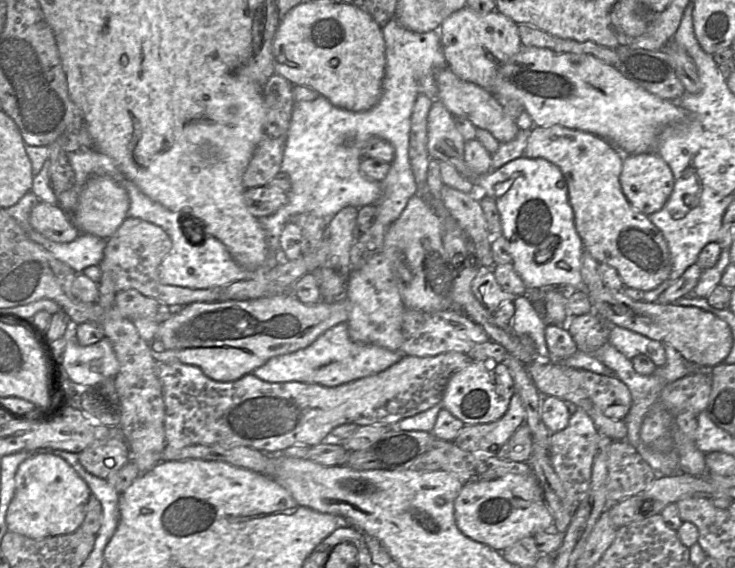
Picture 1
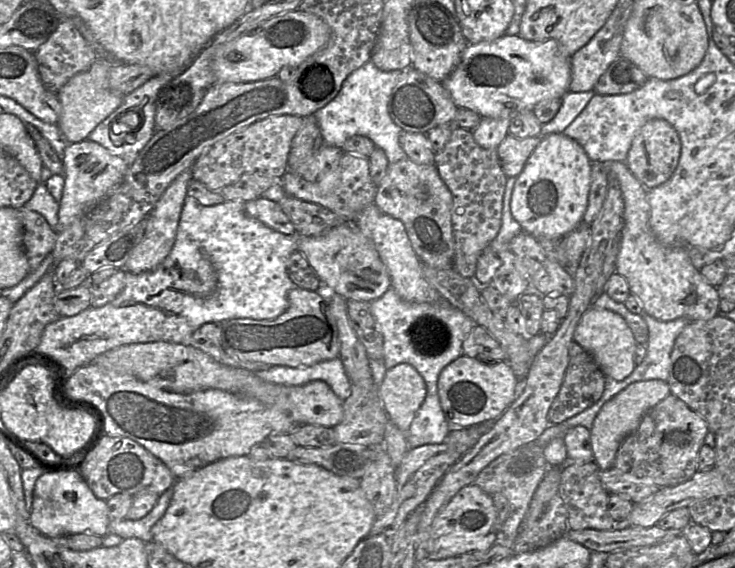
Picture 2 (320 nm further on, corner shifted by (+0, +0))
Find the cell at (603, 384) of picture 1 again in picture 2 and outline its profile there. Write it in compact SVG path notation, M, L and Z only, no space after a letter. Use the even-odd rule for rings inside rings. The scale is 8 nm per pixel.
M572 341L562 385L548 411L549 423L562 423L591 407L602 396L605 381L592 356Z

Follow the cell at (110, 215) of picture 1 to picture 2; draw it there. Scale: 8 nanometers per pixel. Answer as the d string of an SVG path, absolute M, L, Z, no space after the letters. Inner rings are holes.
M85 139L67 146L63 158L65 185L59 202L59 228L65 228L75 219L103 201L119 185L129 165L99 143Z

